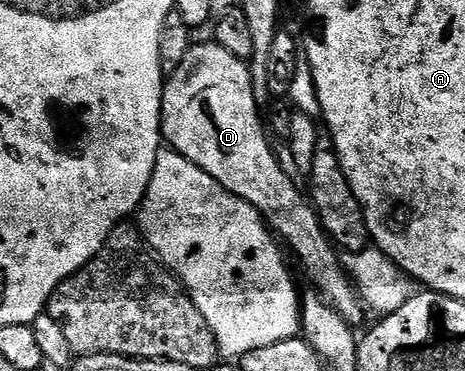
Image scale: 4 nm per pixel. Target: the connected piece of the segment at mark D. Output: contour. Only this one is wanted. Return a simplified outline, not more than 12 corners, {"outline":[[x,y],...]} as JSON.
{"outline":[[206,40],[164,79],[168,149],[256,208],[350,326],[367,315],[277,163],[247,63]]}

